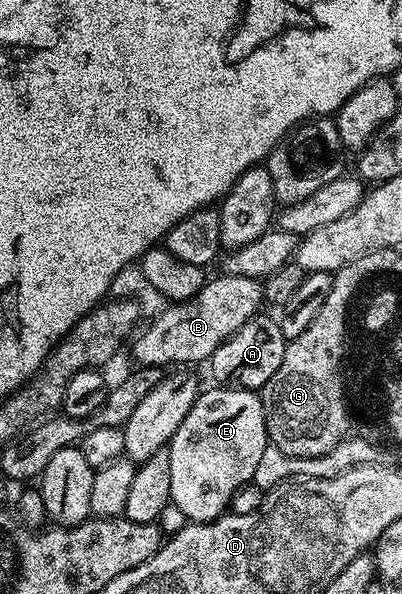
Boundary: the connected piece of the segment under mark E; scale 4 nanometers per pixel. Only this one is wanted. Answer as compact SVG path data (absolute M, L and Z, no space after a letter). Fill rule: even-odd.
M218 385L213 388L215 391L203 390L198 396L198 400L192 405L192 409L188 413L188 417L184 417L184 421L180 421L180 429L176 429L176 433L170 438L168 450L170 452L170 460L172 461L172 489L170 490L170 502L179 507L187 521L191 523L210 523L220 516L229 508L230 499L234 496L234 492L247 486L253 480L256 473L256 465L260 465L260 457L264 457L264 449L268 446L266 437L266 422L264 421L264 409L262 408L261 398L253 390L239 389L233 385Z

